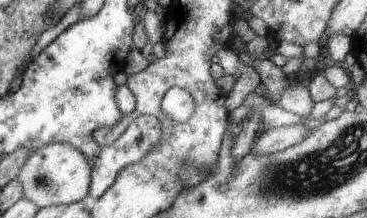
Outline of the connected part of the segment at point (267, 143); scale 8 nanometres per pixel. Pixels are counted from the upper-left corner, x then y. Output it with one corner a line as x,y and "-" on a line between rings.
304,123
270,128
258,138
252,152
261,155
283,151
302,142
310,133
311,130

